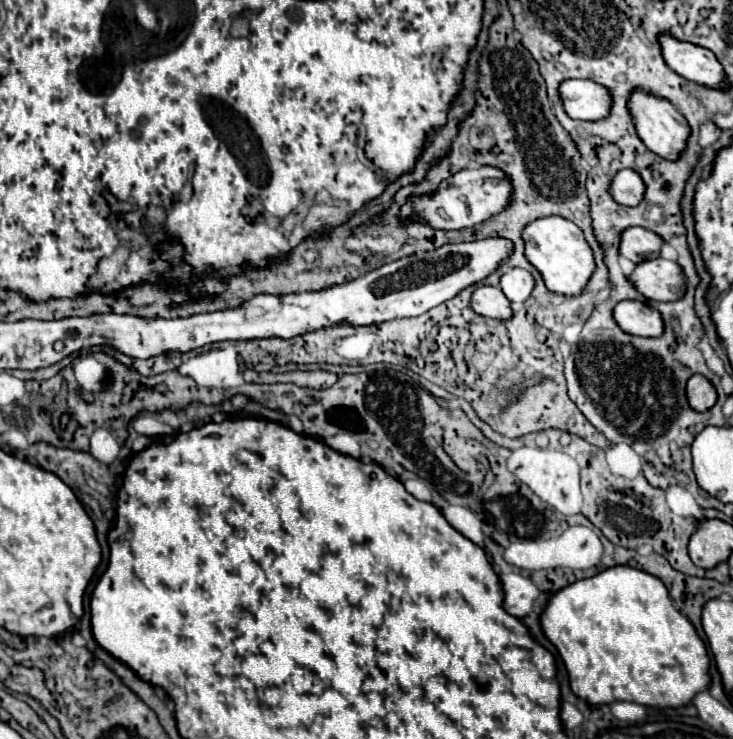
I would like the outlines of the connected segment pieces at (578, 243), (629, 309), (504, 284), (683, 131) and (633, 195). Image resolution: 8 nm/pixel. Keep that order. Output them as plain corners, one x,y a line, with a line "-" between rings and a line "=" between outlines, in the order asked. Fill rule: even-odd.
547,216
545,220
537,220
529,224
529,228
525,228
523,232
523,240
525,240
525,252
529,256
529,262
541,272
551,292
563,296
579,296
585,290
597,266
595,266
593,250
587,244
577,224
561,216
=
625,300
615,306
613,312
617,324
623,332
641,338
659,338
665,332
665,322
659,310
645,302
=
513,268
501,278
501,290
511,302
525,302
535,288
533,276
523,268
=
635,92
629,102
629,112
633,116
639,138
645,142
645,146
649,150
653,150
657,156
661,156
665,160
677,160
681,156
681,152
687,146
687,138
691,134
691,128
687,124
685,116
679,114
669,100
661,100
653,94
647,94
647,92
=
625,168
621,170
611,184
611,196
623,206
637,206
645,196
645,182
639,172

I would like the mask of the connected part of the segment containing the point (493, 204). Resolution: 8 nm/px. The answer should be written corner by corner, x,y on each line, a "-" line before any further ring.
481,166
477,170
461,170
455,176
447,178
445,182
441,182
439,190
433,196
411,198
403,206
401,216
417,218
437,230
459,230
481,224
491,216
501,214
511,200
513,200
511,178
495,166

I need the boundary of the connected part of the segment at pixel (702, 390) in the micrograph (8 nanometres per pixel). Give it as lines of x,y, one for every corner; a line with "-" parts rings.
695,374
687,382
687,400
693,410
707,412
717,402
717,390
705,376

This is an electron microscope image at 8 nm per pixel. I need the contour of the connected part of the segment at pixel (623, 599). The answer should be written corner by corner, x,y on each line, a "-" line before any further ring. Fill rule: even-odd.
617,566
617,568
607,568
605,572
599,572
595,574
593,578
585,578
585,580
579,580
577,584
569,584
569,588
563,588
561,592
557,592
557,596
553,596
553,600
549,600
545,612
541,614
541,626
543,626
543,632
547,634
547,638
555,644
555,648
559,650
565,666
567,666
567,672
569,672
569,682
571,682
571,690
585,702
591,702
591,704
611,704
611,702
637,702
637,704
643,704
643,706
653,706
653,708
681,708
681,706
687,706
695,694
703,692
703,690
709,690
711,686
711,674
709,674
709,654
707,654
707,648
703,644
703,640
699,638
695,626
689,622
689,618
685,618
671,602
669,598
669,592
665,588
665,584
647,574
647,572
641,572
637,568
629,568
629,566

